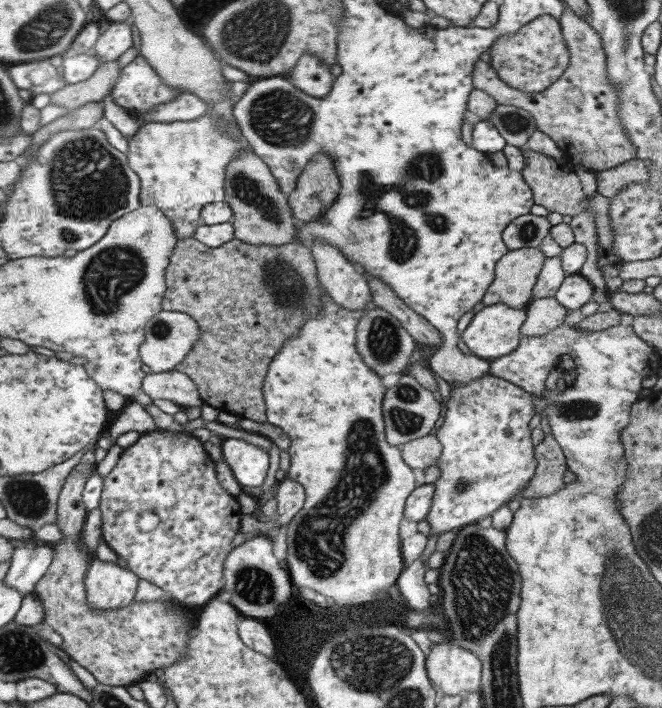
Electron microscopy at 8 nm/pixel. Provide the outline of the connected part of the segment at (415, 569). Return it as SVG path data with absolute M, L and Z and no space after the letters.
M419 558L413 564L404 567L403 574L399 577L398 588L406 599L407 606L413 611L433 613L431 602L431 591L425 582L425 567L423 558Z

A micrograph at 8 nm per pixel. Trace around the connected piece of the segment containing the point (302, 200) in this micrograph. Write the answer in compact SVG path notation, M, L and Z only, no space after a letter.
M326 152L316 154L300 175L296 189L288 195L295 219L300 219L302 222L320 221L334 205L341 187L341 179L335 170L332 158Z

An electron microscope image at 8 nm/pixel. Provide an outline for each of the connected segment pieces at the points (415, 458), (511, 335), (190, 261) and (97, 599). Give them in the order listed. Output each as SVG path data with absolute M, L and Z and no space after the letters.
M435 433L405 443L402 448L403 458L411 468L427 470L438 464L442 452L442 442Z
M502 303L485 306L473 316L461 338L471 350L472 356L493 361L517 350L522 343L522 327L525 326L527 317L526 308L510 308L509 305Z
M236 238L219 248L210 248L195 240L178 241L165 284L168 284L163 302L164 312L185 312L198 320L202 338L192 354L175 371L187 374L197 383L205 402L219 411L227 411L255 422L268 422L266 392L267 371L271 362L282 351L284 342L300 334L306 322L323 309L323 286L318 278L317 260L311 248L301 243L283 246L251 246Z
M95 559L86 576L90 607L96 610L112 610L130 606L135 600L139 579L140 576L128 567Z

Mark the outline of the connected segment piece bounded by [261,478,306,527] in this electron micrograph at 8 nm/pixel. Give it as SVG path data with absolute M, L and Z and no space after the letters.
M284 478L279 483L276 495L278 500L277 514L273 517L261 518L261 520L279 521L281 526L285 527L303 508L303 504L306 502L305 498L305 487L299 481Z

